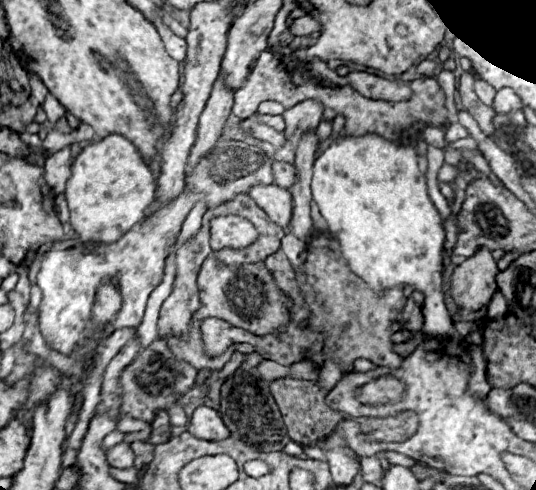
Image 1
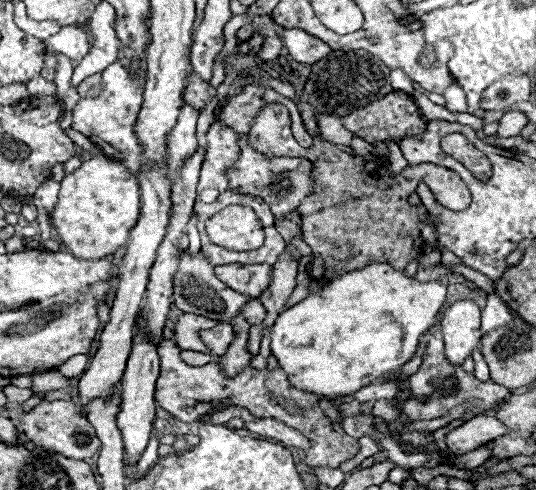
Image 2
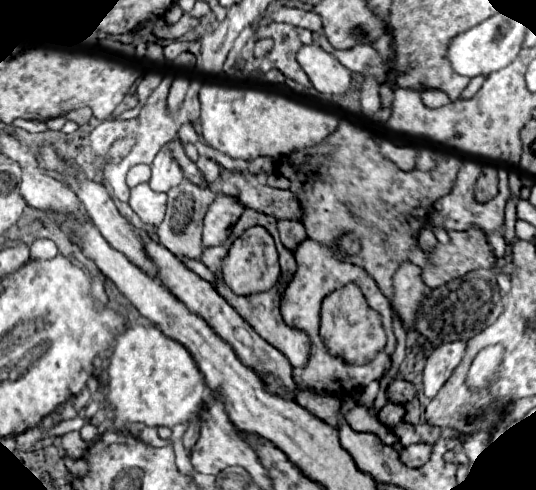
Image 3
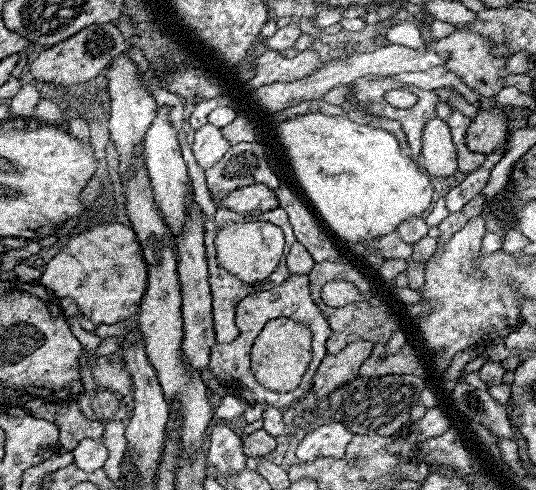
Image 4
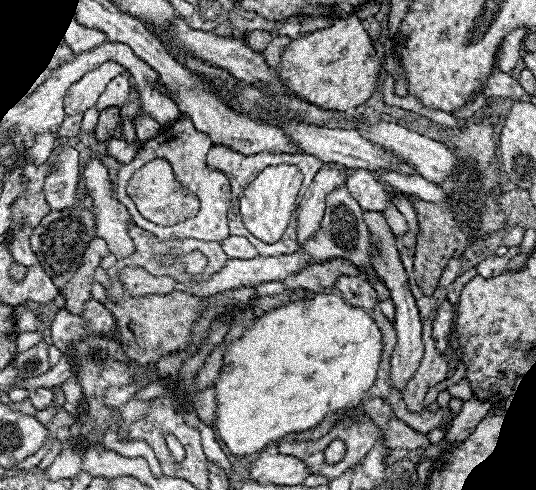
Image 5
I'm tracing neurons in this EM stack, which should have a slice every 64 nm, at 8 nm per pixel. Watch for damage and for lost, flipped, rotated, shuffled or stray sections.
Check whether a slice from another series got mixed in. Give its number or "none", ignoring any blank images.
none

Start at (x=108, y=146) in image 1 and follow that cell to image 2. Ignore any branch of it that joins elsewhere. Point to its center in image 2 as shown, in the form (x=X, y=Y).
(x=98, y=205)

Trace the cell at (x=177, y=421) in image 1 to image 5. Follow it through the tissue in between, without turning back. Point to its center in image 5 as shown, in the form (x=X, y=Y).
(x=124, y=152)

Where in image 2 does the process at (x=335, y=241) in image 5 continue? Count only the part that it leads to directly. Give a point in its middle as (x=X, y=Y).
(x=196, y=291)

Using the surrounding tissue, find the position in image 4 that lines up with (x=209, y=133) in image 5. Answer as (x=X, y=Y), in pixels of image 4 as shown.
(x=205, y=346)

